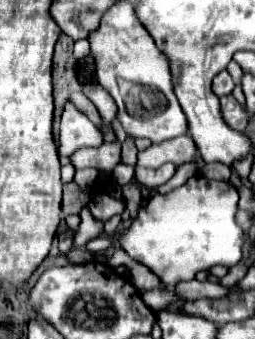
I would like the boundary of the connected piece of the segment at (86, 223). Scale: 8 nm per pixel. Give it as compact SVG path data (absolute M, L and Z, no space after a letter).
M87 207L80 212L81 222L73 237L74 247L82 247L88 241L97 237L103 230L104 224L94 220Z

